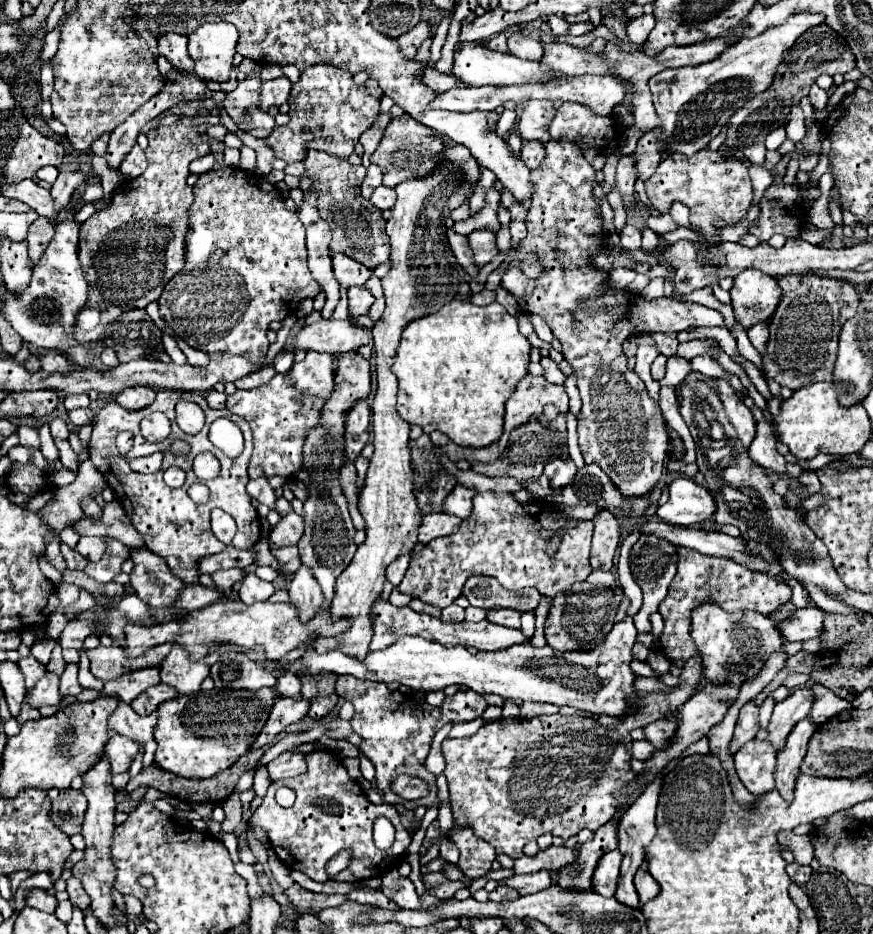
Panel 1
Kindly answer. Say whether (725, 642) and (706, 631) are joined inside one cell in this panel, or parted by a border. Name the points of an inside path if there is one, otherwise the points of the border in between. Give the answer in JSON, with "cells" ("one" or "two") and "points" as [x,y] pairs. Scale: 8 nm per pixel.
{"cells":"one","points":[[722,641]]}

